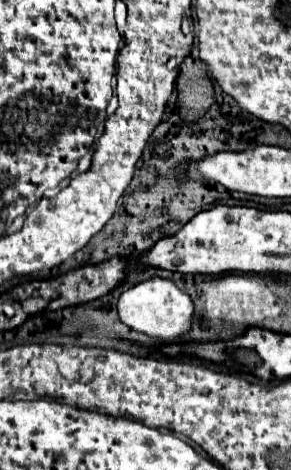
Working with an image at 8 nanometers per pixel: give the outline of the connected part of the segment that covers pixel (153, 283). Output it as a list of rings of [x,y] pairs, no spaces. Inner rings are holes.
[[[152,277],[148,281],[134,285],[132,289],[128,289],[120,295],[118,313],[120,313],[122,323],[126,323],[128,327],[132,327],[140,333],[146,333],[150,337],[162,339],[162,341],[174,341],[176,337],[190,331],[194,303],[192,303],[190,295],[180,291],[172,281]]]

